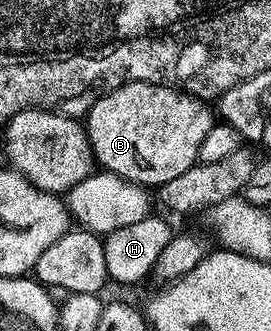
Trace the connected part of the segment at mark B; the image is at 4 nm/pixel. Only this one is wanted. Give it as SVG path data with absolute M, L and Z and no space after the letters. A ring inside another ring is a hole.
M123 83L120 87L108 90L106 93L100 94L91 110L85 116L85 126L87 136L91 142L91 148L95 153L95 159L98 166L104 171L111 171L114 175L120 175L122 179L128 179L134 183L141 183L148 189L159 189L163 184L173 181L173 177L181 177L181 173L185 173L185 169L195 166L199 162L199 150L201 149L201 141L205 141L205 136L209 133L209 129L213 129L213 125L217 121L217 115L214 110L212 112L199 99L194 99L191 95L186 95L186 90L176 89L171 85L161 83Z

